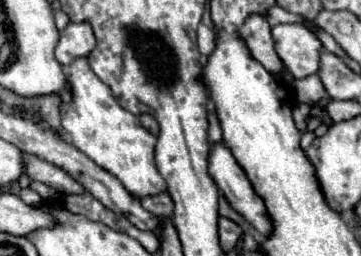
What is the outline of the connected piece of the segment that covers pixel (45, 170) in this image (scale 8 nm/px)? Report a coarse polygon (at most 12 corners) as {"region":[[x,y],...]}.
{"region":[[25,154],[25,172],[63,194],[83,192],[65,170]]}

